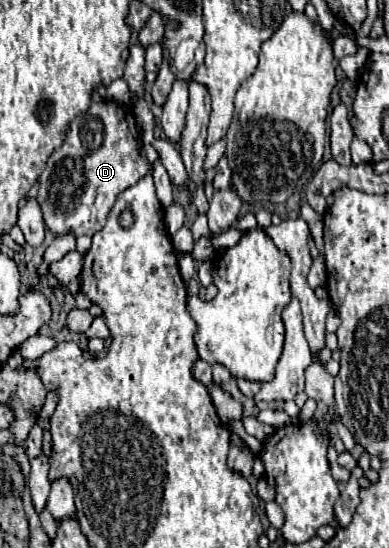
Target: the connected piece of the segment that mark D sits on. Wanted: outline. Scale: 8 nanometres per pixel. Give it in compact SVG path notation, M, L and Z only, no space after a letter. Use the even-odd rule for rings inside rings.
M109 101L91 103L89 111L79 115L69 131L65 143L55 149L39 177L37 203L43 211L45 227L55 235L89 235L93 237L103 229L109 209L115 203L115 197L131 187L135 179L141 179L147 171L153 171L157 197L164 209L173 203L172 183L167 170L156 161L149 163L141 155L141 139L135 127L133 111L131 123L127 123L127 109L113 105Z

